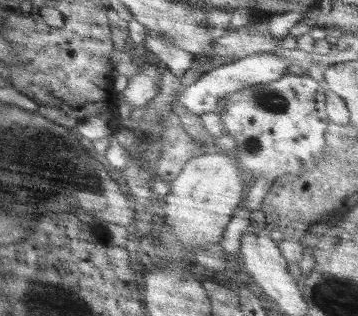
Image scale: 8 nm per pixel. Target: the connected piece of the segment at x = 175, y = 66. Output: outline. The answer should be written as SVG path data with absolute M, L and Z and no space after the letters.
M147 35L144 42L144 51L155 57L156 61L163 62L167 69L181 79L185 71L192 67L193 54L172 45L165 46L156 35Z

